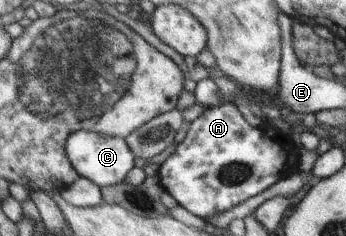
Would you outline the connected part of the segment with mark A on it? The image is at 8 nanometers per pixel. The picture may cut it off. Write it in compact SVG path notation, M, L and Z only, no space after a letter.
M232 102L205 109L203 114L187 126L185 140L178 144L175 152L160 165L158 176L161 186L177 203L191 214L205 218L221 214L245 200L264 192L281 178L297 172L300 152L280 124L253 128L244 118L244 111Z

